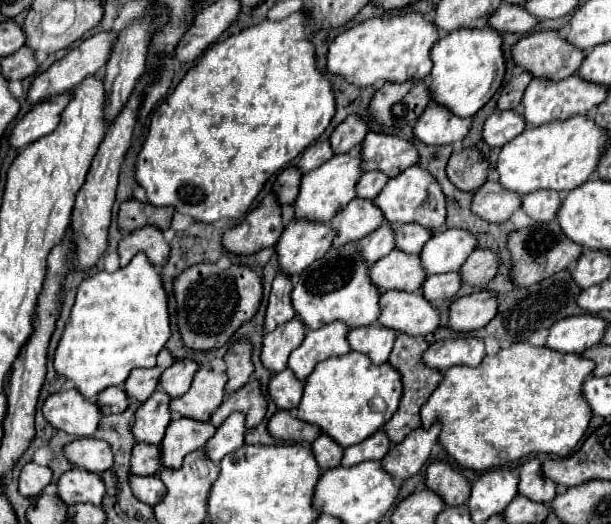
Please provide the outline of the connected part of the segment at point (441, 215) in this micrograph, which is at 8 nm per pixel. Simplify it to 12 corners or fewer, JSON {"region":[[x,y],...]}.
{"region":[[418,165],[390,179],[372,203],[384,219],[444,227],[444,193]]}

